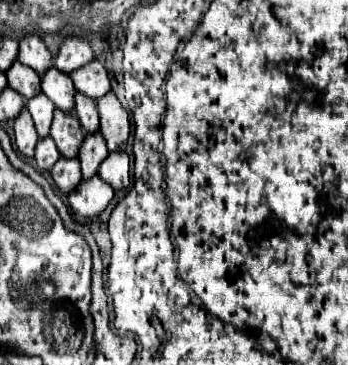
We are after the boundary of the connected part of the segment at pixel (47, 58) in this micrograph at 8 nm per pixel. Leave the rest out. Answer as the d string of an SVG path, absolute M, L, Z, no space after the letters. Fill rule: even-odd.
M29 33L19 41L19 61L33 67L37 73L47 71L53 63L49 49L45 47L43 39L35 33Z

